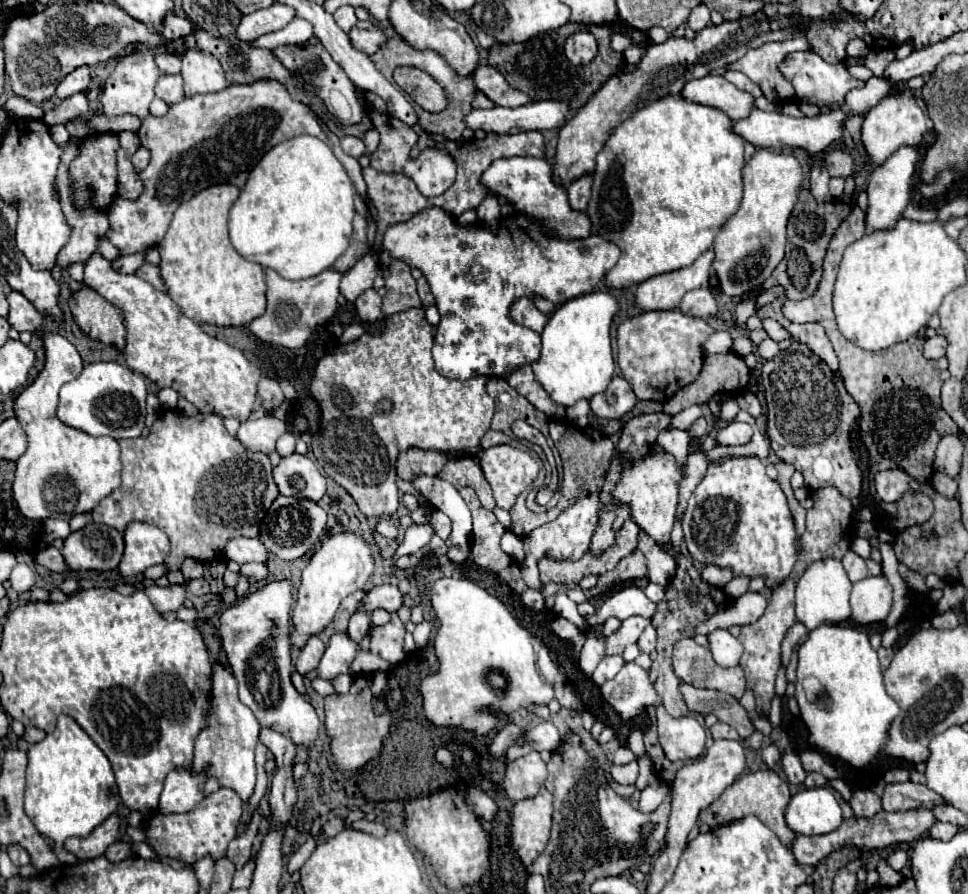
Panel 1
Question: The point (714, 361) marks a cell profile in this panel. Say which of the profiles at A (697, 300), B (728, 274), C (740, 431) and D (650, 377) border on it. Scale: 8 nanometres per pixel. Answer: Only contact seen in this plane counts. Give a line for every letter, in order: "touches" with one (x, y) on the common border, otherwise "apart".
A: apart
B: apart
C: apart
D: touches (687, 385)

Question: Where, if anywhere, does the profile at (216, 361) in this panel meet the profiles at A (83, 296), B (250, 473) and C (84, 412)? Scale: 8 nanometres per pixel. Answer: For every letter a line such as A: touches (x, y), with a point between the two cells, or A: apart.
A: touches (115, 307)
B: touches (211, 413)
C: touches (136, 371)

